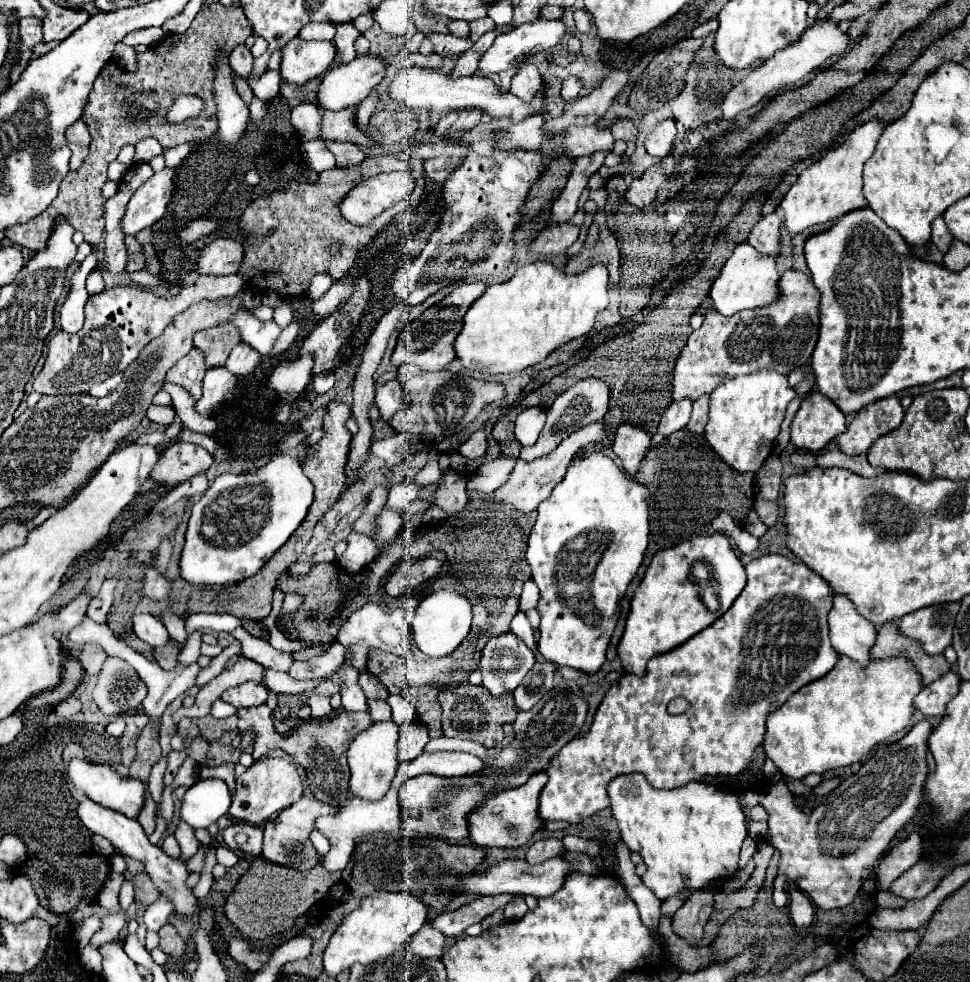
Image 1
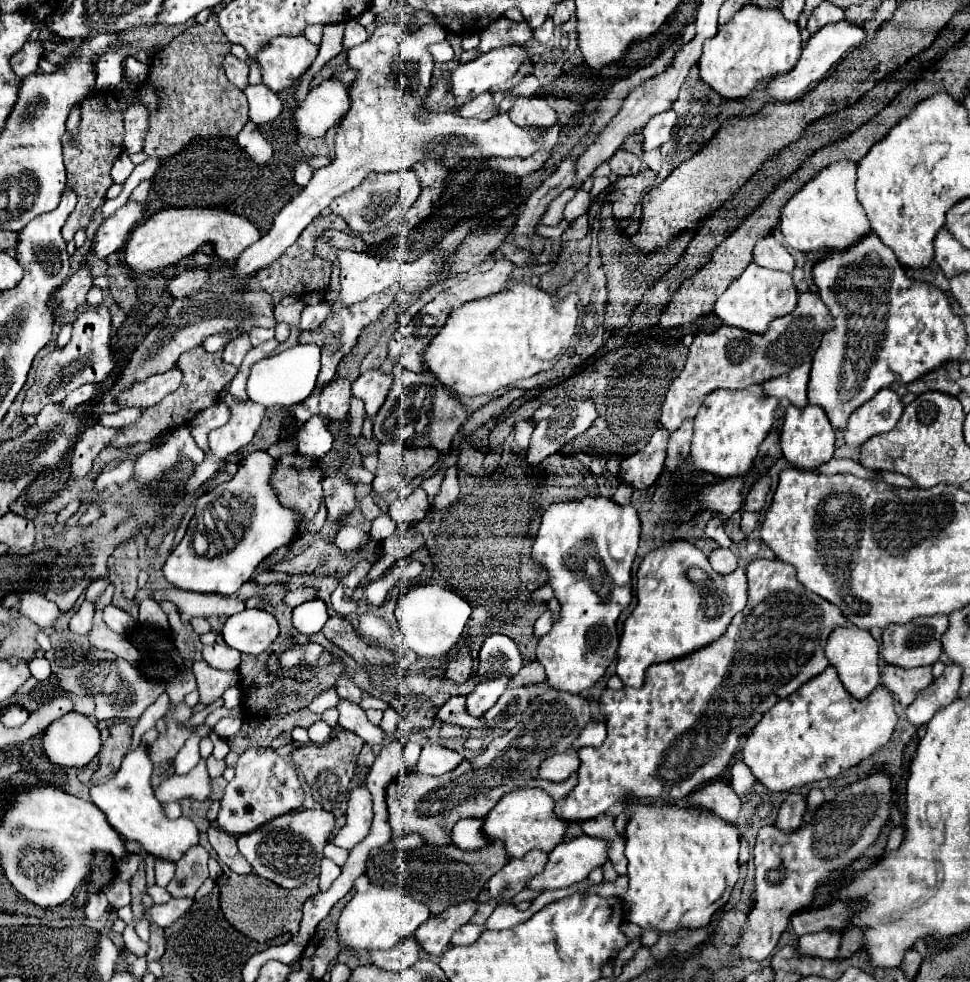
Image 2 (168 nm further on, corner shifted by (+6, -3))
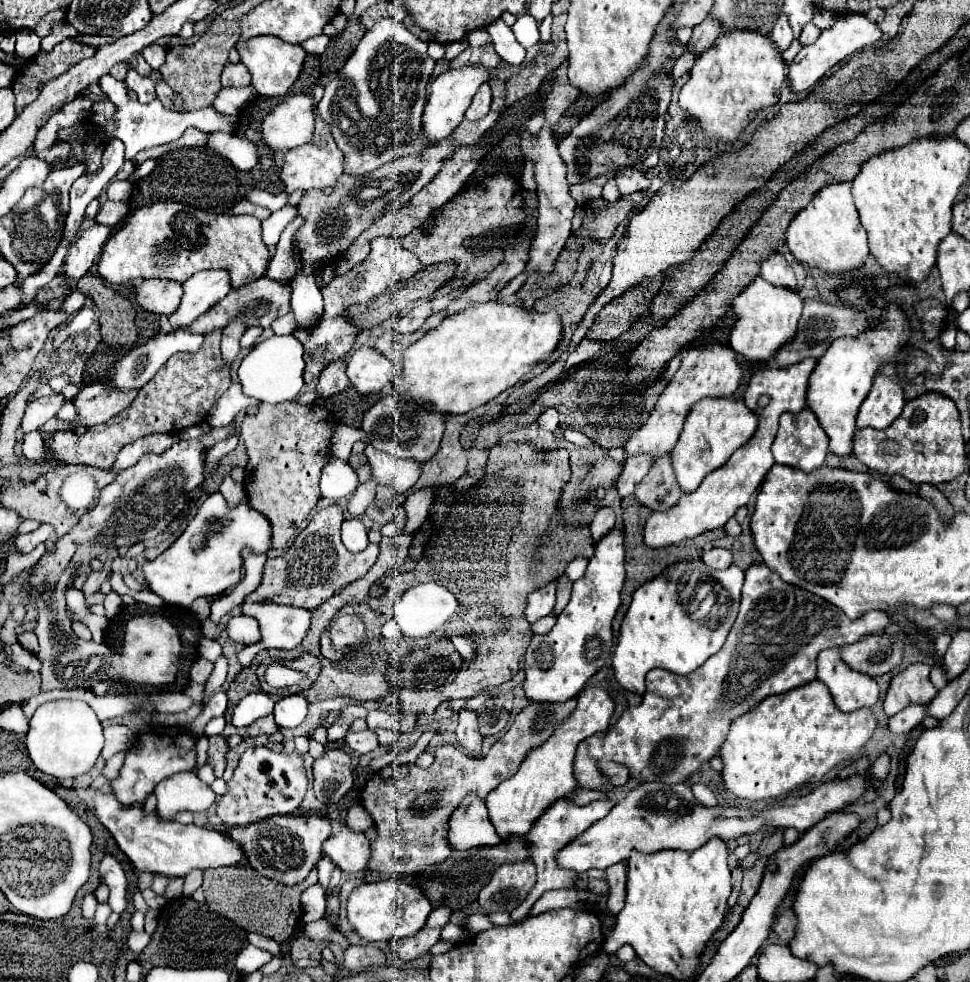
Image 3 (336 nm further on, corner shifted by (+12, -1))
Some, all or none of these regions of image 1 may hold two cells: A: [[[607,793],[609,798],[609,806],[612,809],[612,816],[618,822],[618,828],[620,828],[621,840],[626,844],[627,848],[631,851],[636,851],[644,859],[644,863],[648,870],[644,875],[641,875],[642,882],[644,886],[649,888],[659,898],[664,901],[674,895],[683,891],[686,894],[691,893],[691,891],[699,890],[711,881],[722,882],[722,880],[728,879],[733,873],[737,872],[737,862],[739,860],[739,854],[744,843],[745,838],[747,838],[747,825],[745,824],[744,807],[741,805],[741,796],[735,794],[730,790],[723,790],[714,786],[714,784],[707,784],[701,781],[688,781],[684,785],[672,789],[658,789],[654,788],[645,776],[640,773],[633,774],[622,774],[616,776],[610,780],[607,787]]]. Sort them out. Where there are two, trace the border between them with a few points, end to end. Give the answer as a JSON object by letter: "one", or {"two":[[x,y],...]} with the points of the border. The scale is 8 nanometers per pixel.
{"A":"one"}

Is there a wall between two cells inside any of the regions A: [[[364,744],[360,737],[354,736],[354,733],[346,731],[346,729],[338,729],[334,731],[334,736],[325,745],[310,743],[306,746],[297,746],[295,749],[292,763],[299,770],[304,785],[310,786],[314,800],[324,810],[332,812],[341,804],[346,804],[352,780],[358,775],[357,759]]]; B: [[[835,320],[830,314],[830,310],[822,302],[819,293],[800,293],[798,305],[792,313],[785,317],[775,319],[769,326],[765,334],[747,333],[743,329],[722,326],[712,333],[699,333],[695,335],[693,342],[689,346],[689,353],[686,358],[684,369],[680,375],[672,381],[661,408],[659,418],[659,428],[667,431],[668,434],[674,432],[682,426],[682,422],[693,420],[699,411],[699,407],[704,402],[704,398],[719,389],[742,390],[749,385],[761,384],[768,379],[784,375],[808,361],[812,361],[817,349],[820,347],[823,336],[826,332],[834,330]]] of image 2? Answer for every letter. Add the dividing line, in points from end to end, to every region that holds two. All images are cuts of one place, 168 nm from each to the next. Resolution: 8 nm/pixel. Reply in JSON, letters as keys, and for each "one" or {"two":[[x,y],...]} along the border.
{"A":"one","B":"one"}

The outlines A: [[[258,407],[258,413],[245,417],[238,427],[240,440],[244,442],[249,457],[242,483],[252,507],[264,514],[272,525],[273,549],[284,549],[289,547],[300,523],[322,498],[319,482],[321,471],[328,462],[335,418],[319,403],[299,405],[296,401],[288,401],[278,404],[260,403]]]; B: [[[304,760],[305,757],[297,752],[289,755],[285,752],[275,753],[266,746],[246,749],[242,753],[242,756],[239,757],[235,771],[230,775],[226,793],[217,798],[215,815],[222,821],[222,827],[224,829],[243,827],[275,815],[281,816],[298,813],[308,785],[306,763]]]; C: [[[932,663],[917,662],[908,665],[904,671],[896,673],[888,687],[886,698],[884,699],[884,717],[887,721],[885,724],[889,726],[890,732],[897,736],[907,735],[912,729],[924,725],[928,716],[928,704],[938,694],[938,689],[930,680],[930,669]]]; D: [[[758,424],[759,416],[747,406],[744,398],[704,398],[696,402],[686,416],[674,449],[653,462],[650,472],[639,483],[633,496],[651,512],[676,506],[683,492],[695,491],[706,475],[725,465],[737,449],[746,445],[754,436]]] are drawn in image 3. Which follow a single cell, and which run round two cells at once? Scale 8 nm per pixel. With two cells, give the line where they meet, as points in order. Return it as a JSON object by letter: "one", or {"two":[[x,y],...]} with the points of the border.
{"A":"one","B":"one","C":{"two":[[927,704],[914,702],[887,719]]},"D":{"two":[[671,452],[672,471],[676,482],[683,491]]}}

